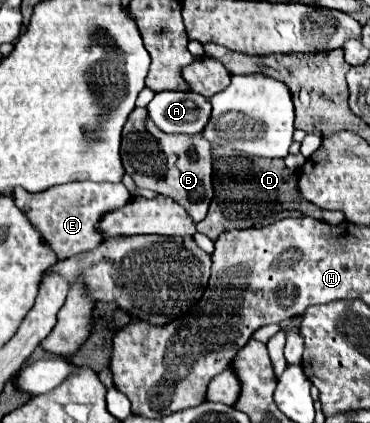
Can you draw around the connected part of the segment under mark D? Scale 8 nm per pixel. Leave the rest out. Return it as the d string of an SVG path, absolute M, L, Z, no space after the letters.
M216 147L214 155L214 199L210 203L210 211L206 219L196 223L196 229L208 235L212 241L218 239L222 231L230 229L248 229L248 227L264 227L282 211L300 211L308 217L326 221L330 225L338 225L344 221L342 211L326 211L314 207L298 195L298 171L292 171L284 165L284 159L264 159L242 155L240 151L228 147Z

